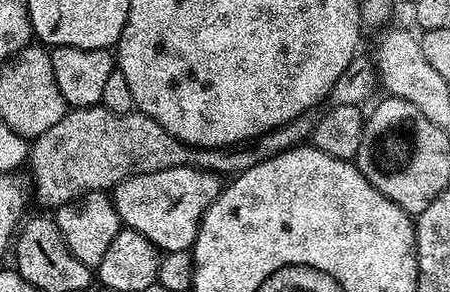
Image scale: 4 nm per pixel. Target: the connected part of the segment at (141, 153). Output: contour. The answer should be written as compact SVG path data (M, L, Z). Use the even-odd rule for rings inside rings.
M102 106L77 108L67 111L57 126L49 126L45 134L34 137L29 148L31 180L35 183L36 198L47 210L54 210L89 192L114 189L115 185L128 180L130 176L157 174L157 170L200 168L223 178L231 178L277 154L302 145L305 140L303 123L302 119L297 119L227 148L192 148L173 138L165 126L153 122L153 118L144 116L138 110L129 114L113 114Z

